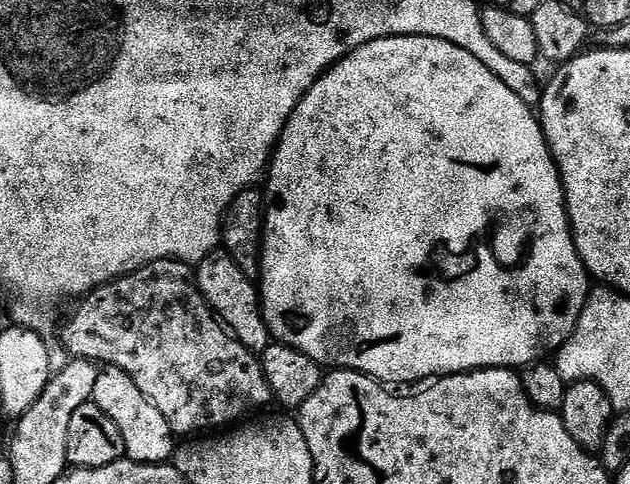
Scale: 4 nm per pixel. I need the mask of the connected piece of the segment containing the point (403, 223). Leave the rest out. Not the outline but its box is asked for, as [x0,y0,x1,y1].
[259,37,591,386]

